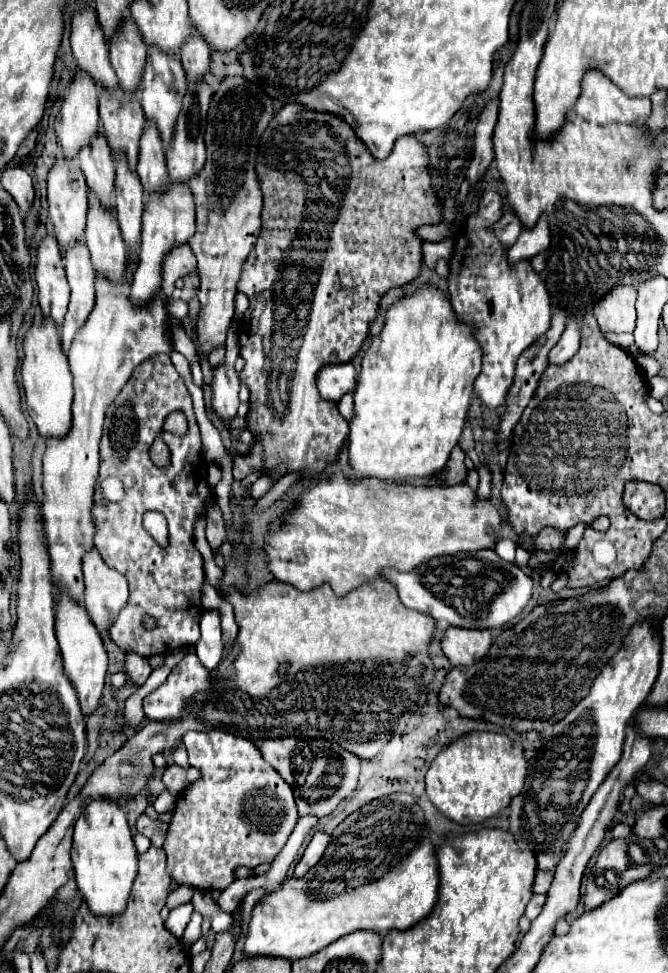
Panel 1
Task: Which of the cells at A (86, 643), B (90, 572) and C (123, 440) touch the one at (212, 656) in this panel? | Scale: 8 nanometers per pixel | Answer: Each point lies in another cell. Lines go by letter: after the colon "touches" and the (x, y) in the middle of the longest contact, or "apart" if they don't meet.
A: apart
B: apart
C: touches (199, 632)

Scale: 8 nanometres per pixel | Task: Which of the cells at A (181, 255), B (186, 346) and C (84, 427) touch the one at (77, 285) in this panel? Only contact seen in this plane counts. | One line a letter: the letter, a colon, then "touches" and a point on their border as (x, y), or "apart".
A: apart
B: apart
C: touches (86, 317)

